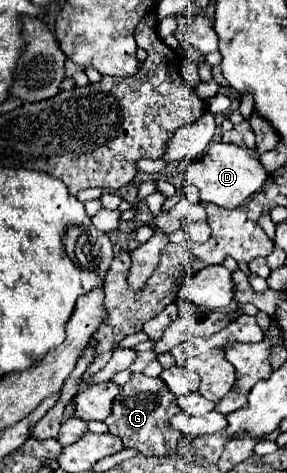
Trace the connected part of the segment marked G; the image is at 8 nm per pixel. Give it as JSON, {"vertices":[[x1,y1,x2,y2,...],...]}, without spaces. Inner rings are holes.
{"vertices":[[133,373,131,381,123,385,123,391,115,397,113,411,105,419,109,433,117,435,123,439,125,447,135,447,143,455,153,455,153,457,167,457,177,451,179,439,185,439,181,431,175,431,169,425,169,419,181,411,177,397,167,391,169,387,163,383,161,377,151,379,145,377,143,373]]}

